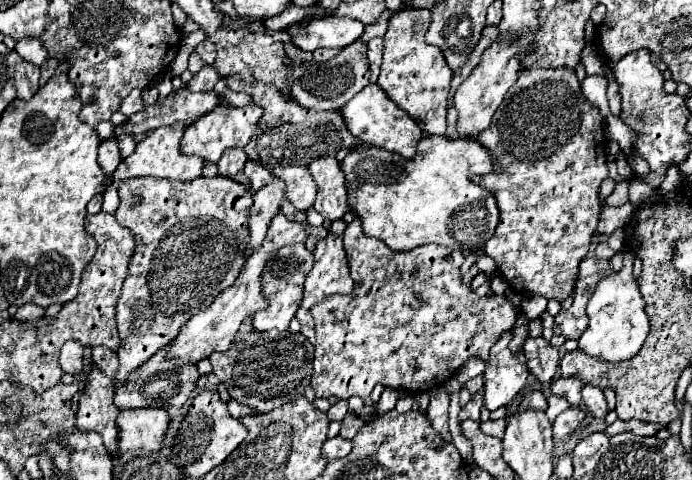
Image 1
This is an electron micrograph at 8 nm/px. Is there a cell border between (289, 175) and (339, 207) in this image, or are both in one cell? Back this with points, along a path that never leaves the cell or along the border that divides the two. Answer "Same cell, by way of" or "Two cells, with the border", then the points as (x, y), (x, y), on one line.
Two cells, with the border (308, 166), (308, 169), (310, 170), (312, 177), (314, 177), (317, 185), (317, 195), (313, 206)

